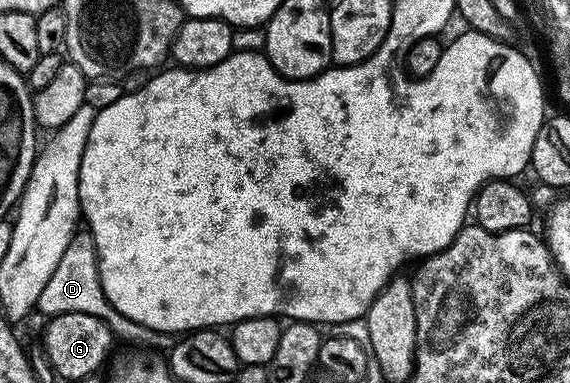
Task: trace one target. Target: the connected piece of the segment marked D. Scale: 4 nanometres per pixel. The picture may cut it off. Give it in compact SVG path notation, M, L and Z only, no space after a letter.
M79 230L74 234L73 240L68 244L67 251L64 252L63 259L57 264L51 279L47 284L44 284L36 308L40 314L42 312L48 318L63 315L64 312L83 312L90 316L96 316L97 319L104 320L110 326L115 339L150 348L152 350L149 351L152 352L169 352L176 346L179 339L178 334L164 333L148 328L147 325L139 324L136 320L129 319L128 316L124 316L122 312L117 312L116 308L113 308L111 302L104 296L98 270L95 240L88 230Z

